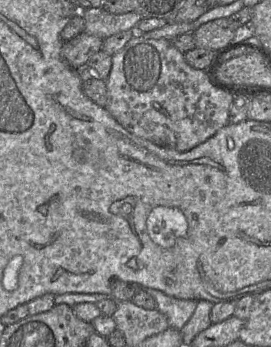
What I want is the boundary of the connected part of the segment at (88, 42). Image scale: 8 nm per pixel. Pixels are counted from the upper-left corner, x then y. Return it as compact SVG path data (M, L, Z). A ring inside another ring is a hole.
M82 32L63 42L61 56L73 69L80 70L86 66L91 56L101 50L102 43L103 39Z

